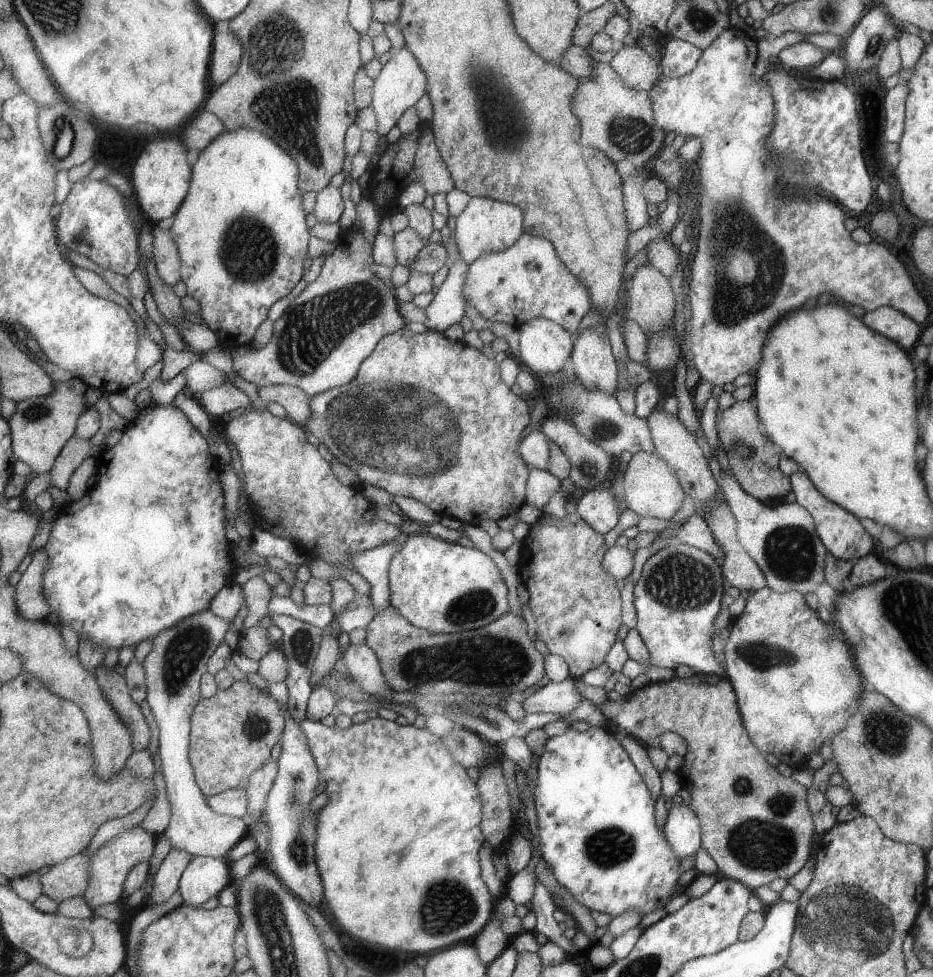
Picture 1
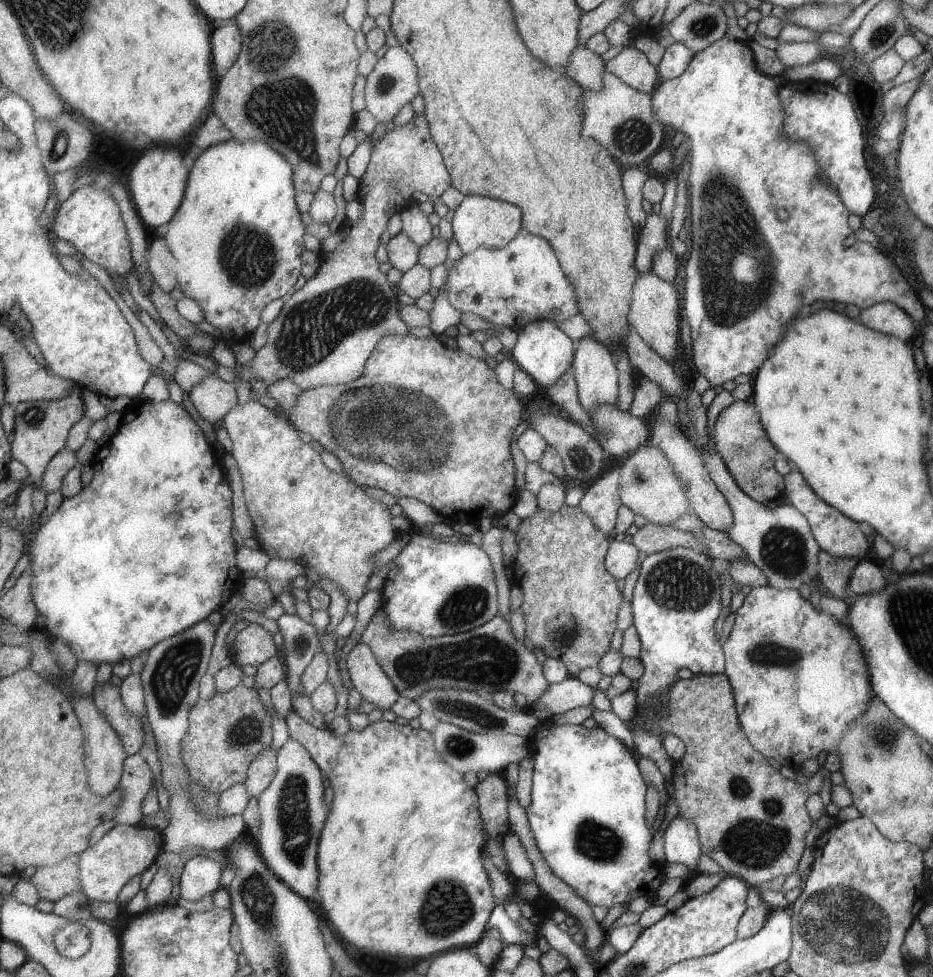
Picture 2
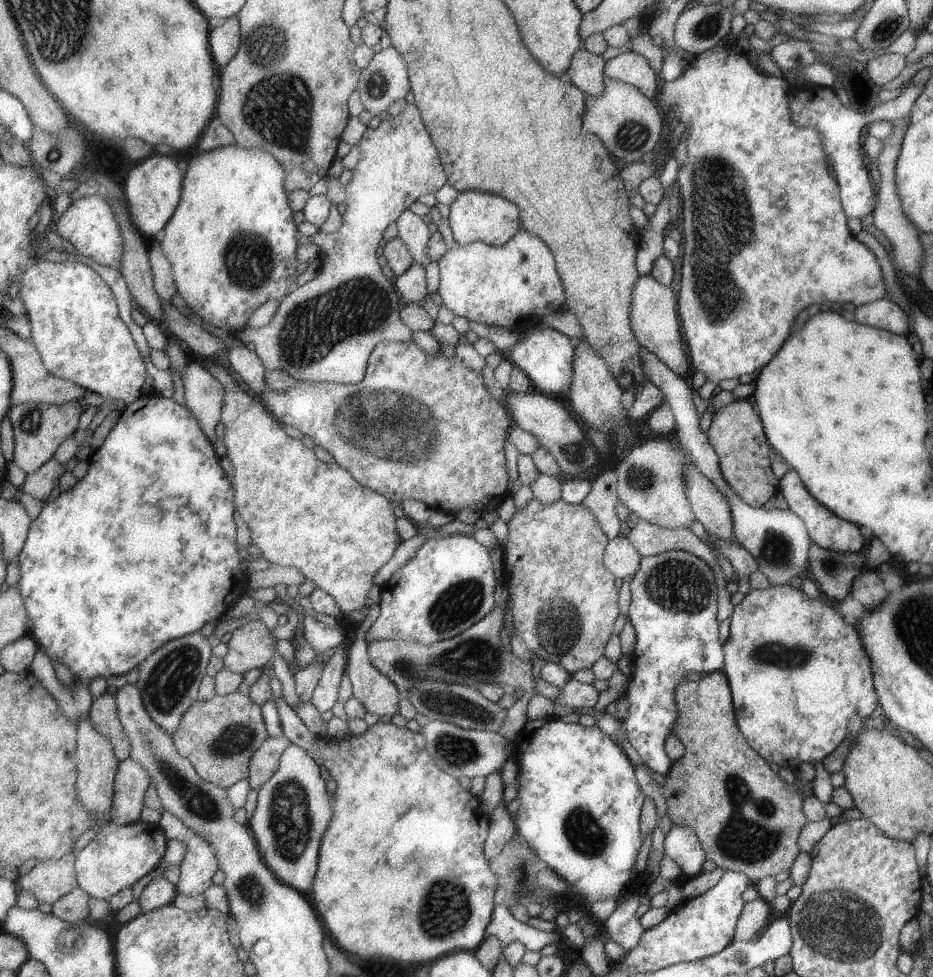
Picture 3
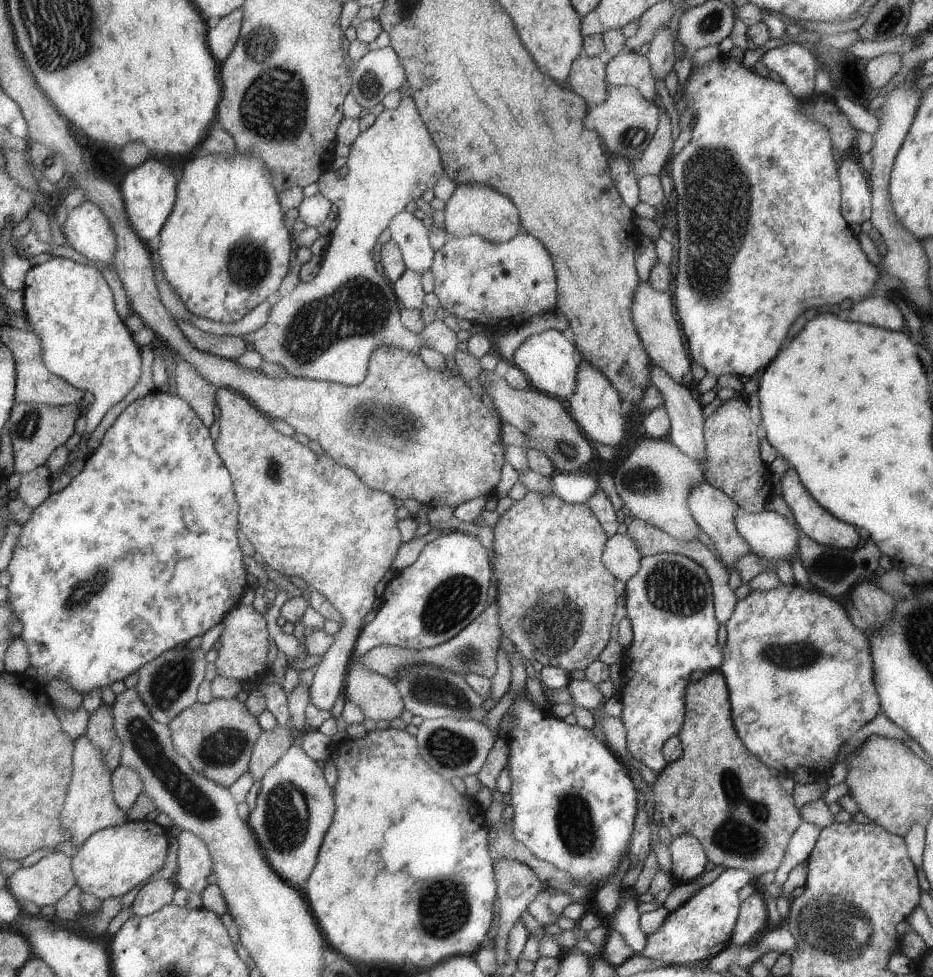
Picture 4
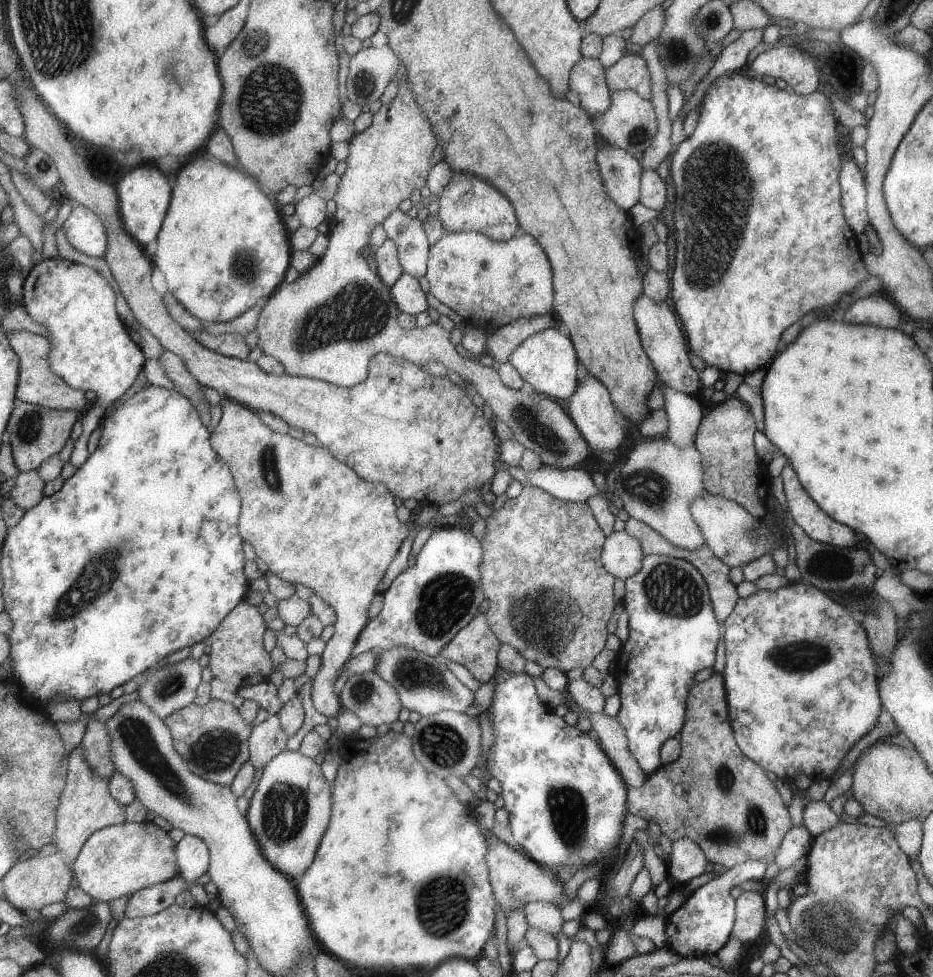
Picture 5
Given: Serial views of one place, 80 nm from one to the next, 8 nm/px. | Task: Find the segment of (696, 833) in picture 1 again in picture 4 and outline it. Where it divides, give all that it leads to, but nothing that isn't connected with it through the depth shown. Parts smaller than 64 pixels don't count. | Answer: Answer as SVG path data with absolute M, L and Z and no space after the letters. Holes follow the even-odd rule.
M690 832L671 836L666 847L672 860L671 874L681 882L693 880L705 870L705 851Z

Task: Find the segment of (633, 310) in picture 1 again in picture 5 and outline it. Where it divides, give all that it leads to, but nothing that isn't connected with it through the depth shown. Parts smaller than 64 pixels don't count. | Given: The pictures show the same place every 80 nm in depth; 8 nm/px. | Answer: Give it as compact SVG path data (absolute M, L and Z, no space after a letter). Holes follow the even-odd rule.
M641 292L634 307L634 320L638 325L638 335L641 337L642 347L646 355L650 357L651 364L654 365L655 372L658 373L658 380L665 387L693 395L699 390L699 376L689 364L687 356L687 345L685 336L679 330L677 316L665 302L655 302L651 297Z

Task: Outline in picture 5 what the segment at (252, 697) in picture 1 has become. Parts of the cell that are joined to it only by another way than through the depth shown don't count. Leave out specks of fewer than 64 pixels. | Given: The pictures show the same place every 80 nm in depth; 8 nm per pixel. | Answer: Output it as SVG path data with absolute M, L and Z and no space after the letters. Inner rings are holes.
M212 698L211 702L189 706L170 714L166 719L174 736L174 745L187 761L189 768L204 779L230 787L239 771L250 761L250 736L254 726L240 714L232 703Z

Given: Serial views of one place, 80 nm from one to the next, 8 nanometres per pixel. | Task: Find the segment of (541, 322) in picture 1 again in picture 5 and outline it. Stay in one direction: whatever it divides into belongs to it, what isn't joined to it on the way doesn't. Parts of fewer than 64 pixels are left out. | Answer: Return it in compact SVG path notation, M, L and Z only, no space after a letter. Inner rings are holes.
M550 324L545 330L530 336L513 352L510 361L519 369L527 382L527 387L552 399L564 402L574 394L577 384L577 360L574 348L567 336L559 334L559 327Z

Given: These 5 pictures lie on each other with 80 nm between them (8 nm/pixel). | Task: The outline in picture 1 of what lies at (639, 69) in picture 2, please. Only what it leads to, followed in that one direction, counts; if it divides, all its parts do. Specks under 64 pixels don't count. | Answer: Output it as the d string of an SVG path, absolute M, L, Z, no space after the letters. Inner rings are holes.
M629 41L617 46L615 55L608 63L622 77L622 83L628 89L648 92L661 76L658 62Z

